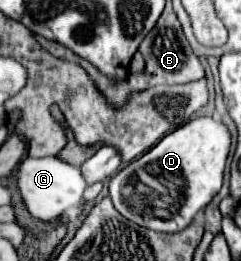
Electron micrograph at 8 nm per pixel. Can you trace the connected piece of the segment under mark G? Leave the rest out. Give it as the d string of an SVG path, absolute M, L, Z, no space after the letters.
M24 157L16 169L16 185L28 213L40 221L58 219L68 207L80 203L80 197L86 189L86 181L84 177L80 177L80 167L68 165L58 157L42 157L42 159Z

